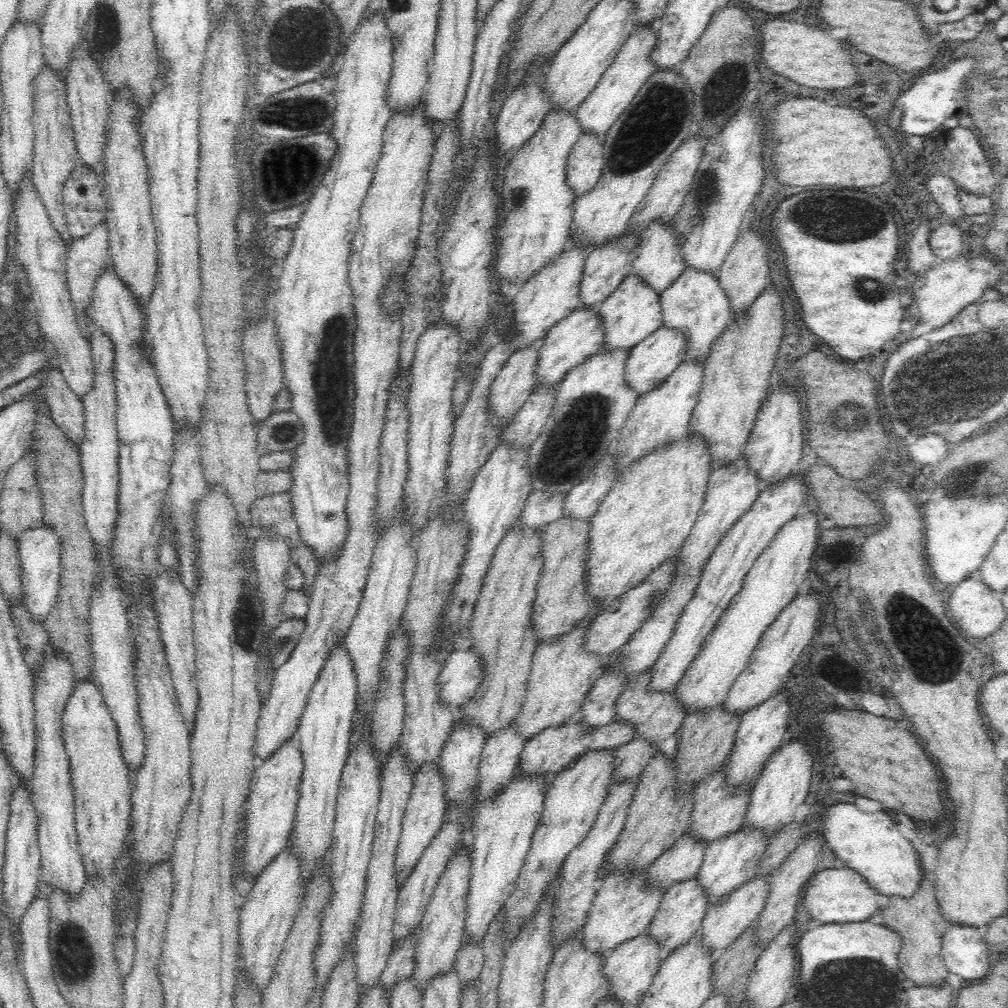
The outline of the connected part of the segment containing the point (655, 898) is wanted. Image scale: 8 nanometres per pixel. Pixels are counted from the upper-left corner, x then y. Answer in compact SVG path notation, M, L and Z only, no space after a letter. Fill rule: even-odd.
M644 875L606 876L597 886L596 896L581 930L584 949L593 956L606 958L610 957L610 954L616 951L616 948L620 948L624 942L648 934L662 897L660 889L647 888Z

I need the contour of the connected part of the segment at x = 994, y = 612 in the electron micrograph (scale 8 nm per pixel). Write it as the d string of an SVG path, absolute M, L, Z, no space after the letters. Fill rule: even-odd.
M971 577L952 589L946 609L955 626L958 626L966 636L978 640L993 635L1006 619L1001 599L988 589L984 581L974 580Z

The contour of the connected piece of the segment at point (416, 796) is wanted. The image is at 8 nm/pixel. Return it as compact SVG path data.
M426 763L421 766L413 778L413 787L410 799L401 824L401 836L394 857L395 882L397 888L402 890L410 876L414 874L416 866L421 862L424 852L440 832L445 820L444 781L438 769L438 763Z

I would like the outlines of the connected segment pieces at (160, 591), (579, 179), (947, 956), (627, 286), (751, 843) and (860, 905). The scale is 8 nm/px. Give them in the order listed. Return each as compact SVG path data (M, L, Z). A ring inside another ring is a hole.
M164 569L156 575L152 582L156 601L156 611L159 614L159 632L165 646L167 663L171 672L171 679L175 686L176 700L182 713L184 724L187 725L188 737L195 731L196 713L199 705L199 690L196 676L196 657L193 641L192 608L190 592L174 572Z
M580 135L570 151L566 168L566 183L574 200L592 192L603 168L602 142L596 135Z
M949 924L942 935L941 958L947 972L958 974L962 980L980 980L992 965L984 935L969 924Z
M627 275L619 287L602 303L598 317L604 330L604 343L599 352L630 352L663 325L660 296L636 275Z
M745 828L738 829L736 834L718 840L705 848L702 864L697 873L700 887L706 893L706 909L714 903L719 903L727 894L736 892L742 884L753 880L757 874L757 866L767 850L767 836L761 832L747 832Z
M848 867L827 868L814 874L805 887L800 904L810 916L820 924L830 922L864 922L868 920L881 903L876 901L877 892L872 890L864 878Z

